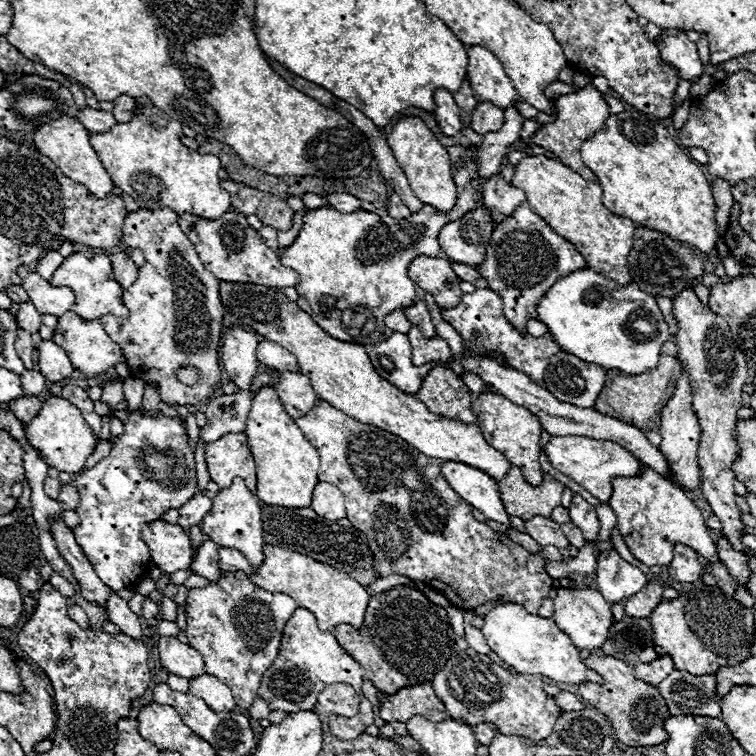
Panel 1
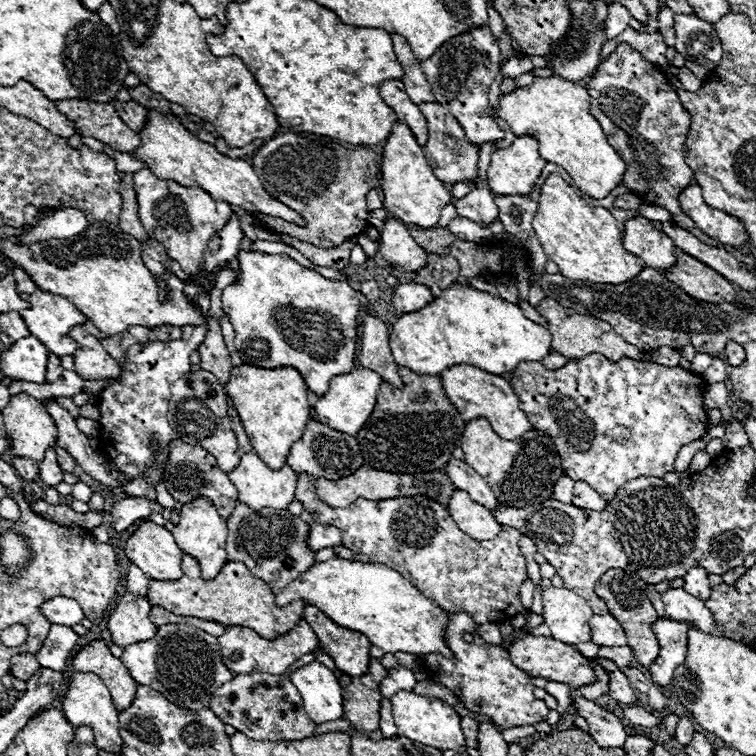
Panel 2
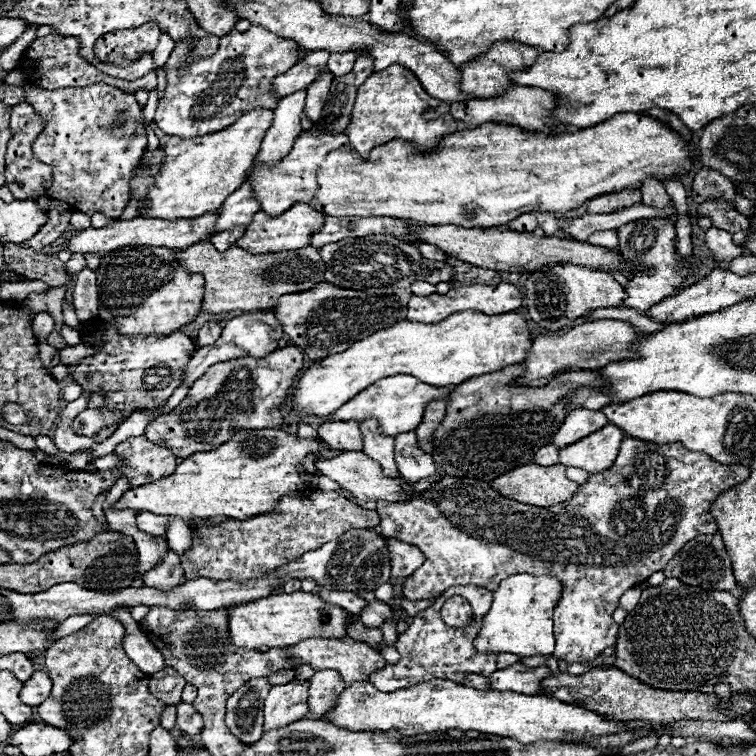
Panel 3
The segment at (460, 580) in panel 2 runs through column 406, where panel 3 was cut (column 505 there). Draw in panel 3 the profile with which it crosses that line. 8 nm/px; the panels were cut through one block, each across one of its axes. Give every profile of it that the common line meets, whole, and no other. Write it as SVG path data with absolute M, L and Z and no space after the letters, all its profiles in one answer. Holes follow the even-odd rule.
M624 438L618 458L614 462L614 466L602 474L590 474L588 482L584 486L580 486L580 490L572 496L572 500L550 506L550 508L534 508L528 504L520 504L516 500L508 500L506 496L500 496L500 492L496 492L490 484L484 484L480 480L468 480L468 478L454 478L454 476L444 476L440 482L436 482L432 488L428 488L422 496L412 498L410 502L386 502L380 500L376 506L376 512L380 514L380 528L384 536L392 536L398 540L404 540L408 544L418 546L426 556L424 564L406 578L404 582L404 598L408 600L438 600L448 588L452 586L484 586L490 592L496 590L496 586L500 586L500 580L508 578L510 574L534 574L534 576L556 576L564 582L564 588L572 592L572 608L556 608L554 614L554 636L556 636L556 650L552 652L552 656L556 660L562 660L566 664L572 662L592 662L596 660L596 656L606 650L608 646L616 644L616 636L618 636L618 624L612 620L612 612L618 608L618 602L622 598L622 594L626 590L630 590L632 586L638 586L640 582L648 580L654 572L664 570L664 564L668 564L668 560L672 560L672 556L676 556L676 552L692 538L696 538L698 534L716 534L716 522L710 514L710 506L712 500L716 500L718 494L726 492L728 488L734 488L736 484L742 484L746 478L750 476L750 470L746 466L722 466L718 462L714 462L712 458L708 458L706 454L700 452L690 452L686 450L682 444L678 442L668 442L668 444L652 444L652 442L644 442L644 440L636 440L636 438Z

